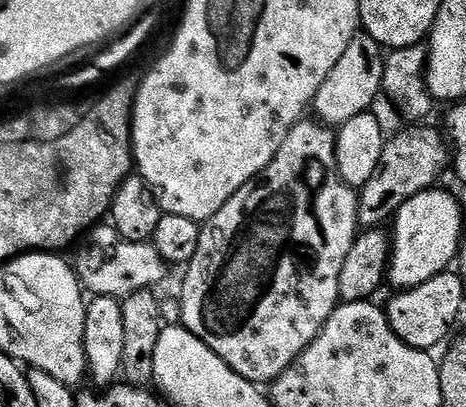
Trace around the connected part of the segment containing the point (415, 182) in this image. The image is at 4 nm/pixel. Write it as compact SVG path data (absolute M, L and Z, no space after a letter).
M416 124L406 128L385 141L381 161L373 177L366 182L366 186L359 189L359 225L363 229L381 227L415 194L433 187L447 164L449 167L450 148L442 132L440 134L430 124Z

